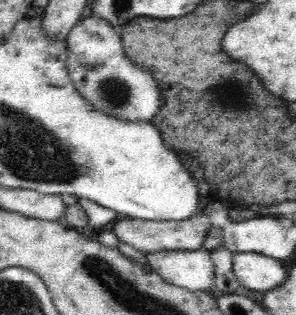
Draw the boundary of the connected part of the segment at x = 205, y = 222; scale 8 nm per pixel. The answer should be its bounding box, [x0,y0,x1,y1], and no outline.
[111,214,212,255]

